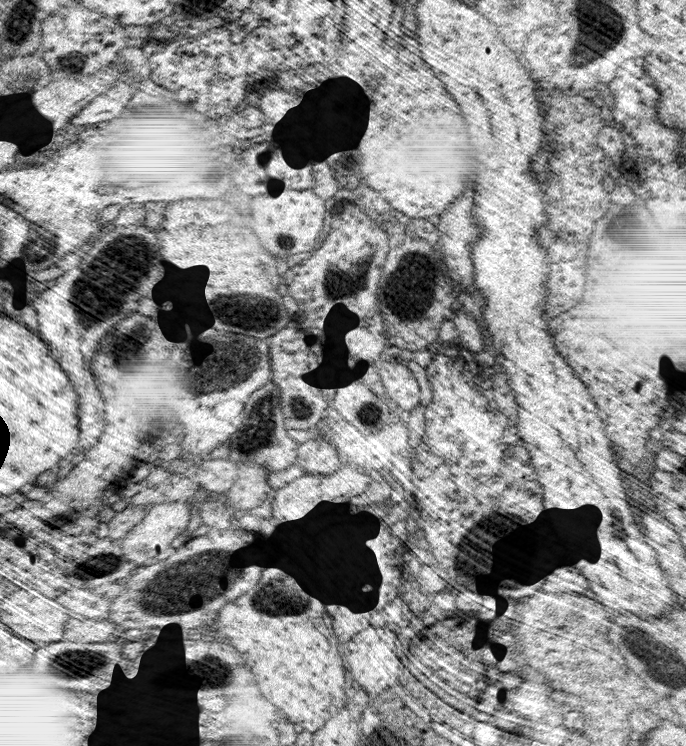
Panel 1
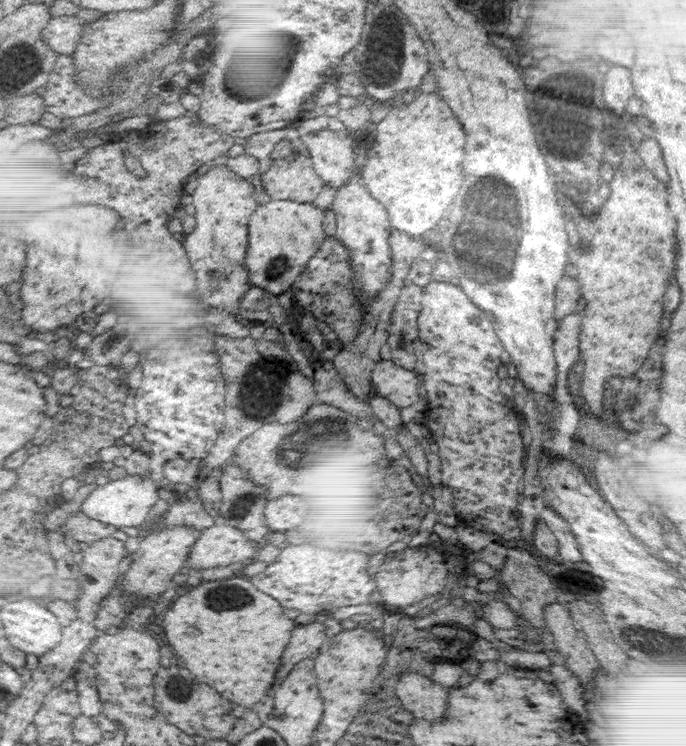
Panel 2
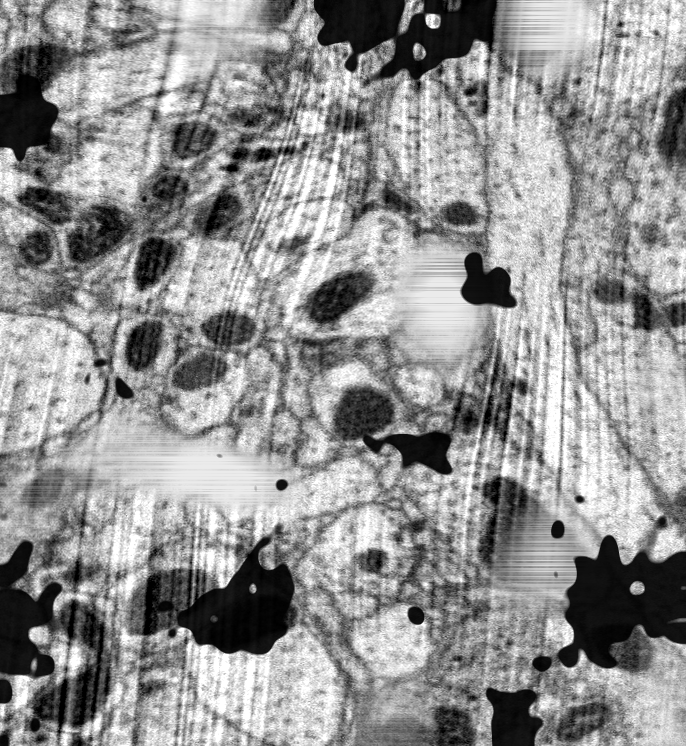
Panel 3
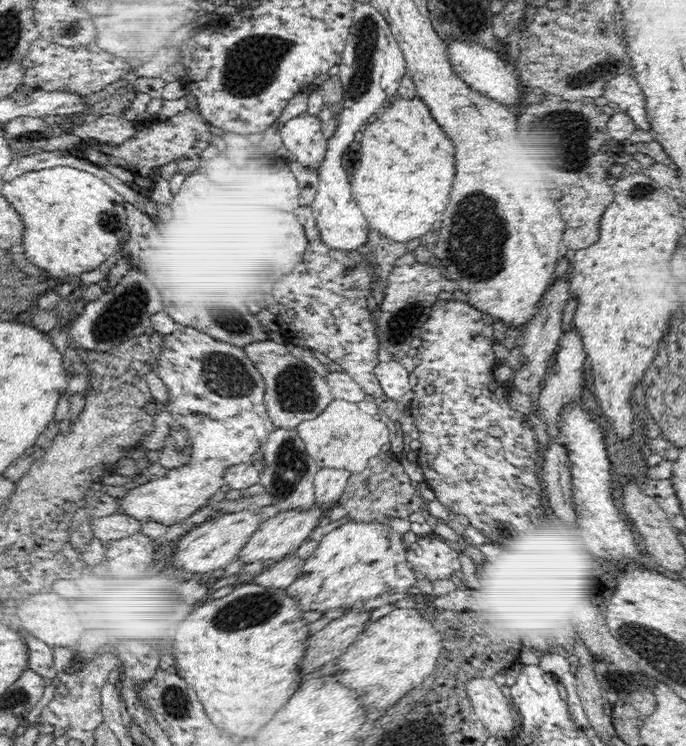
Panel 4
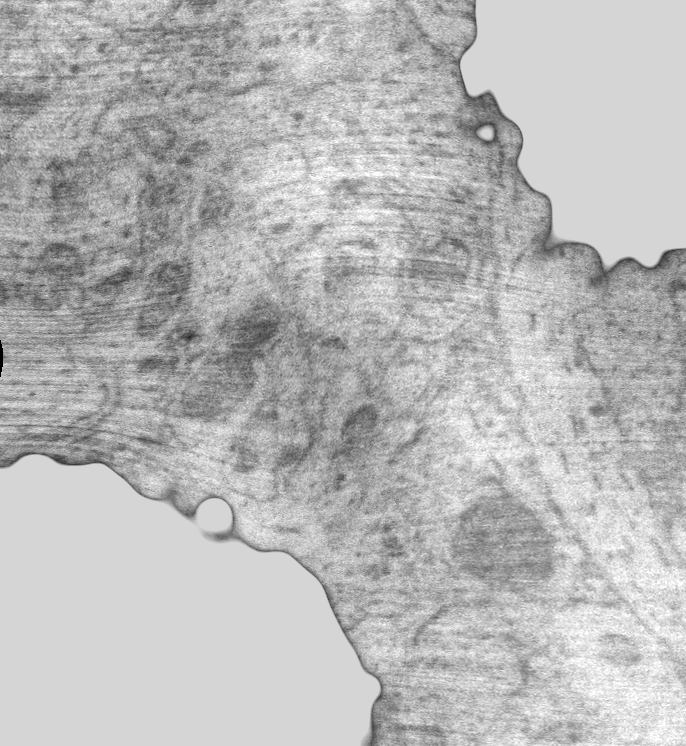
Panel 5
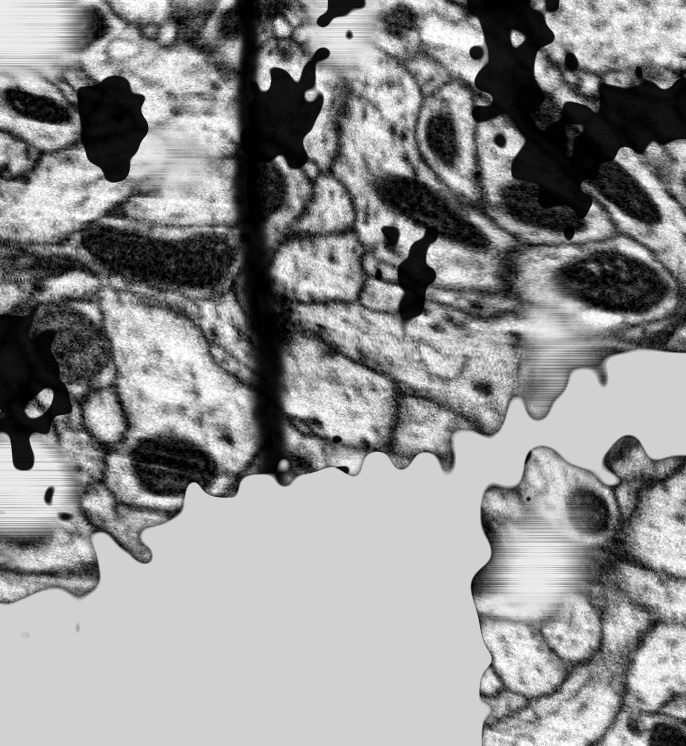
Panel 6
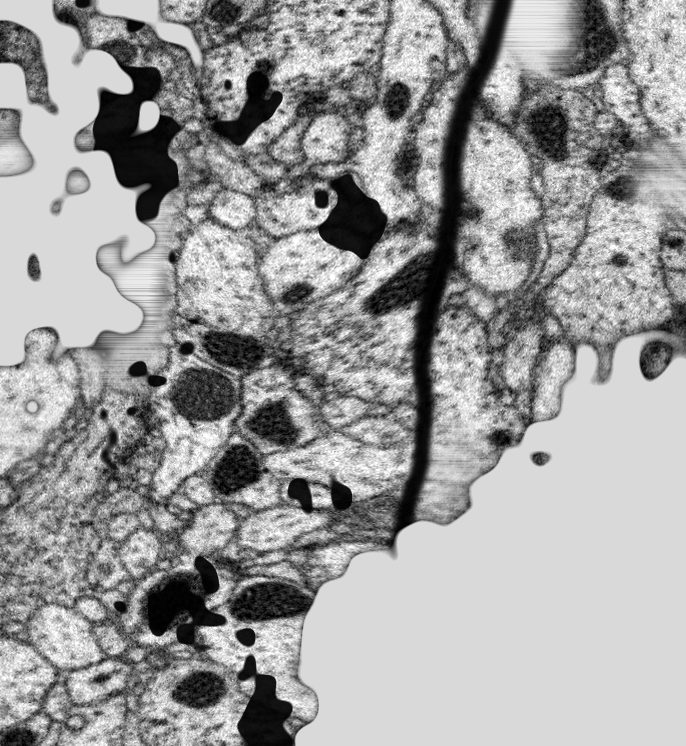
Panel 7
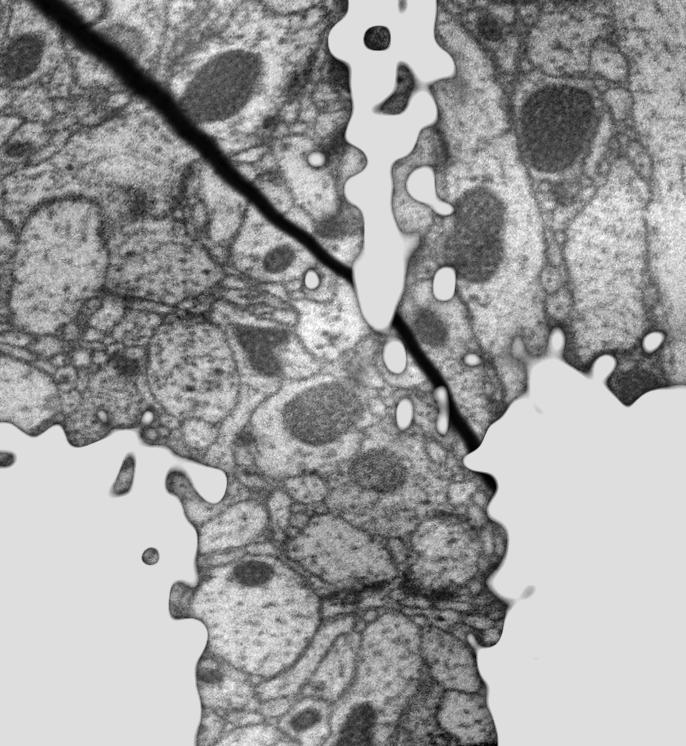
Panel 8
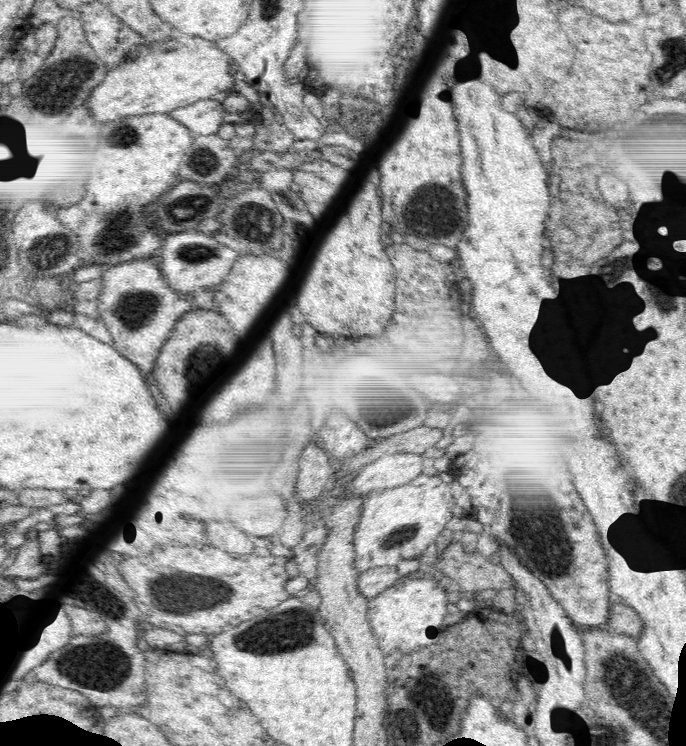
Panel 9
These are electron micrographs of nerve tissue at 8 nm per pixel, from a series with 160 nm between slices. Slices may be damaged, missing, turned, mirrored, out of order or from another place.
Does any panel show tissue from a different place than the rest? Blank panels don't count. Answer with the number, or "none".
6

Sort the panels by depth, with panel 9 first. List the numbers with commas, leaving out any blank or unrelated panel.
9, 3, 5, 1, 7, 4, 2, 8

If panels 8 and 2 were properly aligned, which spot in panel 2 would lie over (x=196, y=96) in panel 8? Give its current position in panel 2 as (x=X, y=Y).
(x=237, y=75)

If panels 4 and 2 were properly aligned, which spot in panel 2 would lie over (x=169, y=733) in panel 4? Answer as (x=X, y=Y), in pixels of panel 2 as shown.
(x=165, y=721)

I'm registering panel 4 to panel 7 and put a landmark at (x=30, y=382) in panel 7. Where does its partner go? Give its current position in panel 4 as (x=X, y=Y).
(x=24, y=388)

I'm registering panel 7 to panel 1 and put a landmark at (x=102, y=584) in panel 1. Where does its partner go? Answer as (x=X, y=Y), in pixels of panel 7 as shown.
(x=113, y=590)

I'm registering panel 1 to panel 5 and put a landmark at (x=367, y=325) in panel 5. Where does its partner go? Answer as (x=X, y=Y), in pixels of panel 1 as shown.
(x=359, y=334)

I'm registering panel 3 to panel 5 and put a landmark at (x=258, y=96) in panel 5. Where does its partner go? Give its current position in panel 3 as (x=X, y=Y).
(x=308, y=112)

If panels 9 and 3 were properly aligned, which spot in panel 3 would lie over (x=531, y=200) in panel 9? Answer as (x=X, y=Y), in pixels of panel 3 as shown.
(x=557, y=216)

